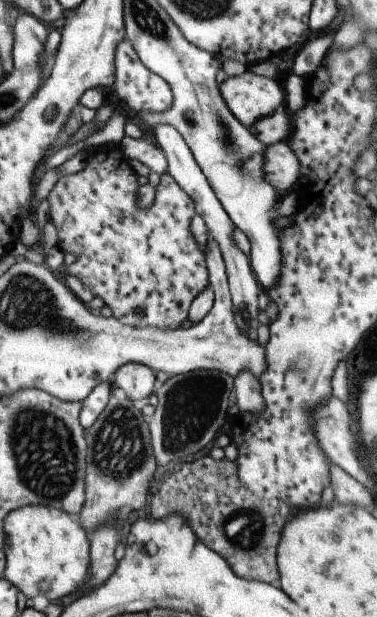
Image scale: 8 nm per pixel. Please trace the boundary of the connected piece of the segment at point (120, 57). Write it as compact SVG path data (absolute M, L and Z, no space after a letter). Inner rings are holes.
M126 37L117 44L113 54L113 84L110 88L117 96L117 100L124 102L129 108L129 113L137 111L163 112L171 108L172 92L163 78L159 78L147 70L138 60L133 47Z

